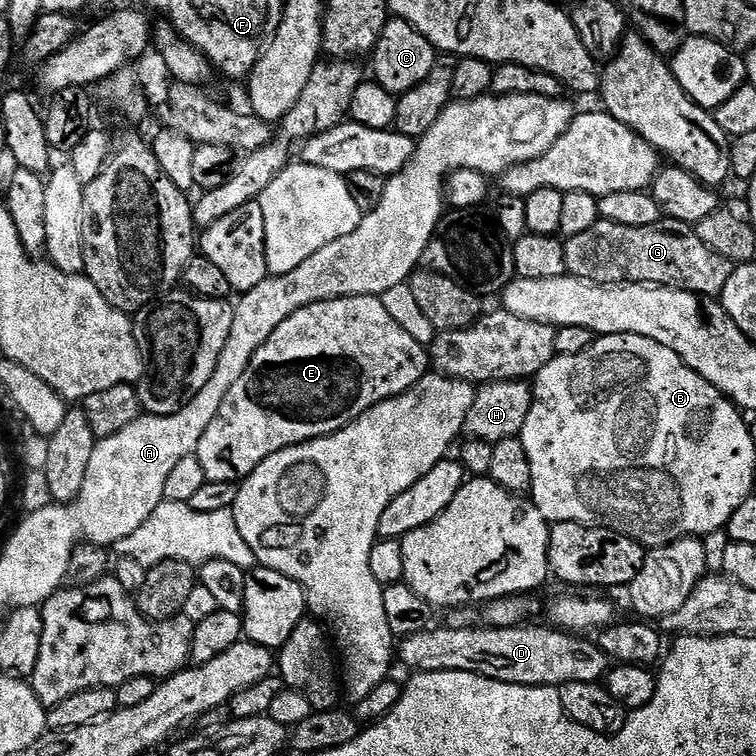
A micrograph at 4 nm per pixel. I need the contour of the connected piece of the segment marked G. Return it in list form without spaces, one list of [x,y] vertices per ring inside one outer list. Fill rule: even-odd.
[[[662,218],[654,226],[622,226],[609,220],[598,221],[590,230],[574,234],[564,240],[566,250],[567,275],[577,276],[595,284],[654,284],[662,288],[681,288],[684,292],[694,292],[701,298],[719,297],[720,291],[730,279],[734,265],[722,254],[714,254],[702,238],[698,238],[695,227],[677,220]]]

